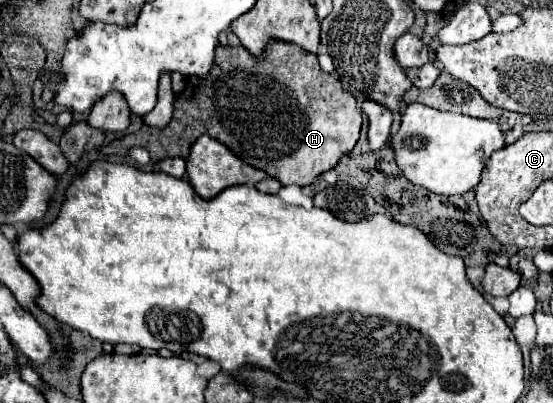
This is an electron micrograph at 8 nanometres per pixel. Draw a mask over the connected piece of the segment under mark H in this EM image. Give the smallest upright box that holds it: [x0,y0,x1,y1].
[104,41,362,185]

